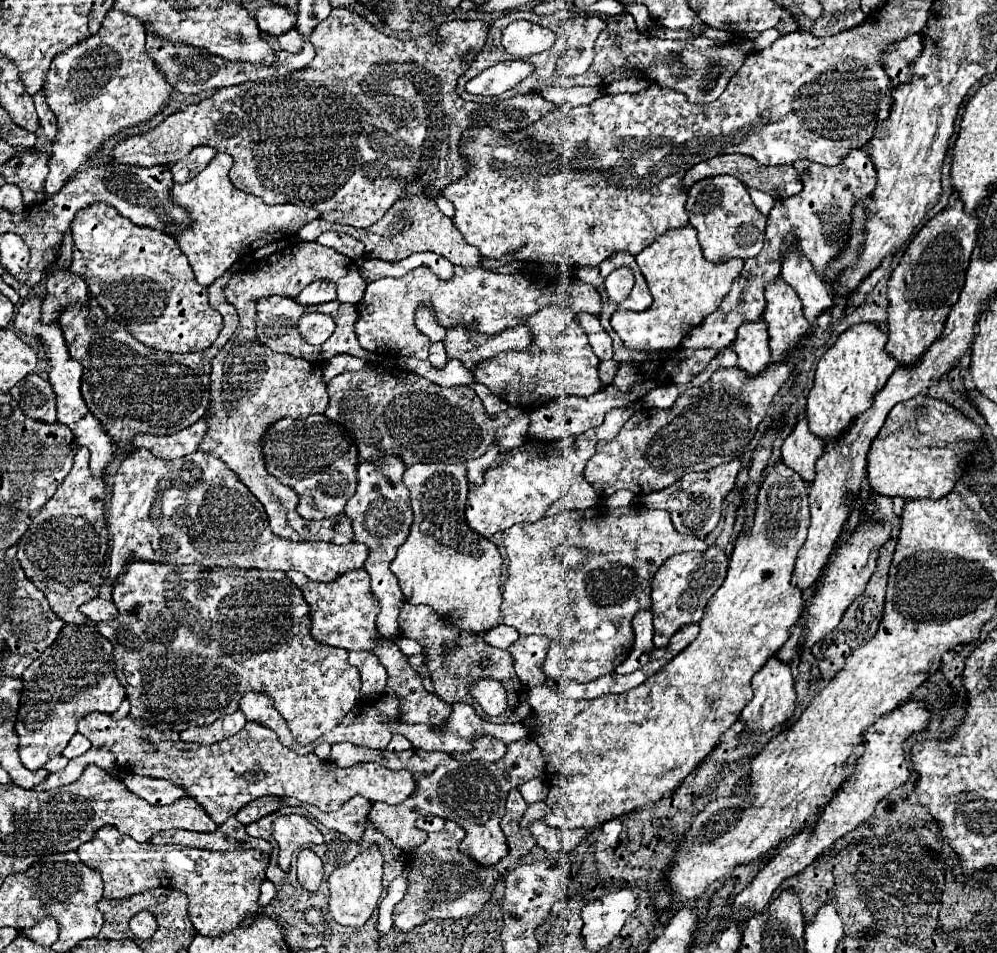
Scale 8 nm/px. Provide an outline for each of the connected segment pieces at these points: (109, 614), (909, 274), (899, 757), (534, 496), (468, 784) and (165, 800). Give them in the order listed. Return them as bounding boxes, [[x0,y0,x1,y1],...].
[[81,599,117,623],[887,199,981,367],[733,699,931,911],[465,447,573,539],[329,739,545,865],[113,771,187,805]]

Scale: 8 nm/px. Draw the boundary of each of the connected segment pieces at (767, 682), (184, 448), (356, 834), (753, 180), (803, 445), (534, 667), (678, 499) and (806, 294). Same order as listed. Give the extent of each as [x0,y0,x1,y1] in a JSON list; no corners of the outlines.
[[741,655,795,733],[133,417,205,459],[323,797,371,843],[681,155,803,199],[783,413,825,485],[509,635,549,687],[645,459,741,539],[781,241,833,327]]

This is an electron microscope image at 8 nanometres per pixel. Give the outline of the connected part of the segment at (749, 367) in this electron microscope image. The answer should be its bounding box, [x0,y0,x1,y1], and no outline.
[733,321,773,377]

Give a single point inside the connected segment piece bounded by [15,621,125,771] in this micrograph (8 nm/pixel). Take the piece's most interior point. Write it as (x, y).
(74, 677)

